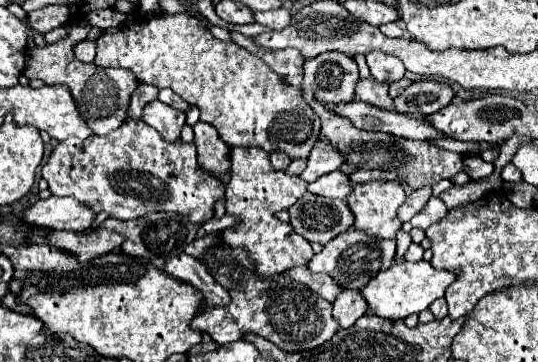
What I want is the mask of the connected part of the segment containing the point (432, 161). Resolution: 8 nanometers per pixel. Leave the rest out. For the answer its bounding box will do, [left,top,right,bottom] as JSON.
[309,98,463,190]

